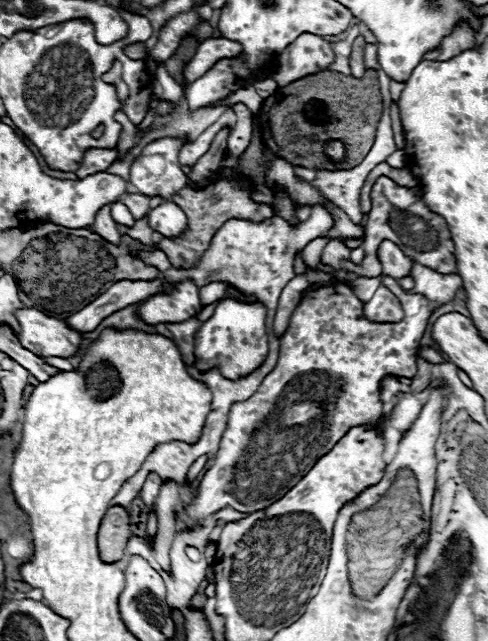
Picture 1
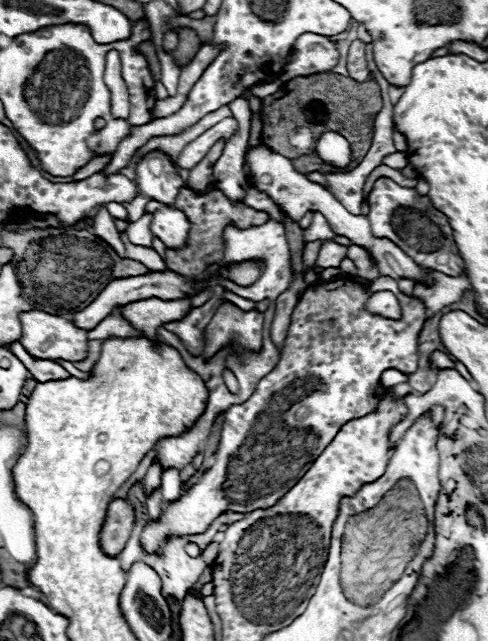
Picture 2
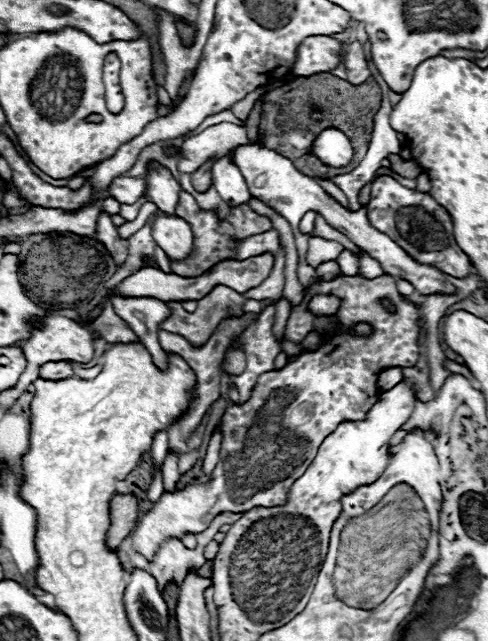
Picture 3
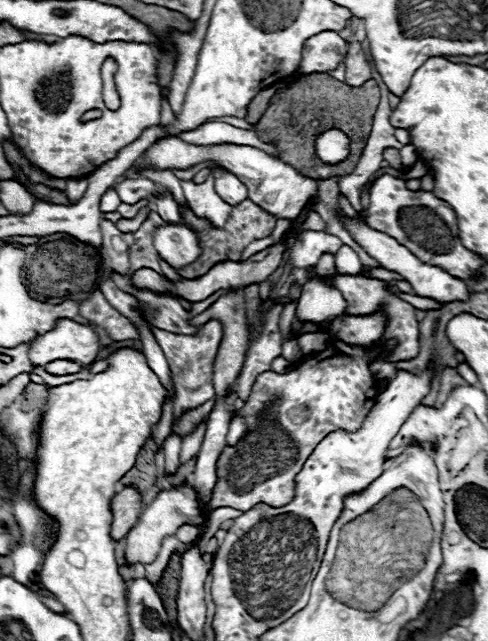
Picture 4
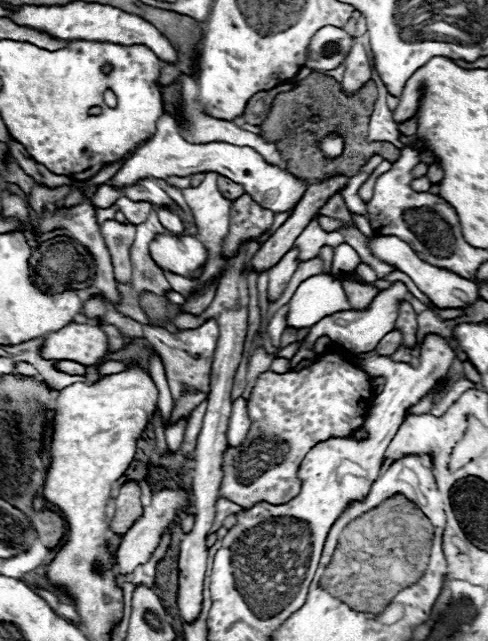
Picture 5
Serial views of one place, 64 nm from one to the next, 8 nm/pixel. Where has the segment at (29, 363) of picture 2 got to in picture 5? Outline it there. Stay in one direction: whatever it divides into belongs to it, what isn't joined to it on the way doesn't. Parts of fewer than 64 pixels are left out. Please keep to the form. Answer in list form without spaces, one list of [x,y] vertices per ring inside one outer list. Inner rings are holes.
[[[58,360],[54,366],[56,366],[56,370],[66,372],[66,374],[86,374],[86,368],[72,360]]]

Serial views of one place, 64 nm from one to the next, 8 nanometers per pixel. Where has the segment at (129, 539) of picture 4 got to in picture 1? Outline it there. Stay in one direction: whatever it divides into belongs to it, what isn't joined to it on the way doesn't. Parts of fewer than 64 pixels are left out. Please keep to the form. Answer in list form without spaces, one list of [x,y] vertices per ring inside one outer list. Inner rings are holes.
[[[386,276],[384,284],[394,296],[398,296],[404,308],[404,320],[400,322],[370,322],[362,312],[362,302],[354,296],[352,288],[344,282],[332,286],[314,288],[304,294],[300,304],[290,316],[288,328],[280,340],[280,358],[276,368],[262,380],[258,390],[244,402],[236,402],[230,408],[228,424],[220,440],[220,450],[212,468],[200,482],[200,494],[182,512],[180,520],[190,526],[202,524],[210,514],[224,506],[232,506],[238,512],[264,510],[280,496],[284,496],[294,484],[298,484],[310,468],[334,448],[334,444],[352,428],[362,424],[378,426],[382,418],[382,400],[378,388],[384,376],[398,374],[412,378],[416,374],[418,346],[432,316],[430,300],[422,294],[408,294],[400,284]]]

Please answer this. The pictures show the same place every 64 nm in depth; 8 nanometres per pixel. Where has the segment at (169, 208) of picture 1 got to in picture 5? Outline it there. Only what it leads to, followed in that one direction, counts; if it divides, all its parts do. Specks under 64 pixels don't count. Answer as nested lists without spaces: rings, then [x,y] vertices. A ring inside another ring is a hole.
[[[158,234],[150,244],[150,252],[160,268],[180,276],[188,276],[208,260],[208,250],[194,236]]]

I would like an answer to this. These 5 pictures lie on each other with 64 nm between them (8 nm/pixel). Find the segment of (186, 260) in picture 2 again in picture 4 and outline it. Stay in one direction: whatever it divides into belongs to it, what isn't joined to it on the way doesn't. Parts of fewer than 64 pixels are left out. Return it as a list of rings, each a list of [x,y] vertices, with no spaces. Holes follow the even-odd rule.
[[[244,200],[238,206],[234,206],[234,210],[230,212],[230,218],[228,218],[228,222],[226,222],[224,228],[214,228],[206,218],[194,216],[194,212],[190,208],[186,212],[182,212],[182,218],[194,228],[194,232],[198,236],[200,250],[202,250],[200,256],[192,264],[176,270],[182,278],[188,278],[188,280],[192,280],[196,276],[204,276],[204,272],[208,272],[212,268],[212,264],[218,264],[220,260],[240,260],[240,252],[244,250],[244,246],[248,246],[252,240],[256,240],[260,236],[272,234],[274,224],[276,224],[276,216],[264,212],[252,200]]]

